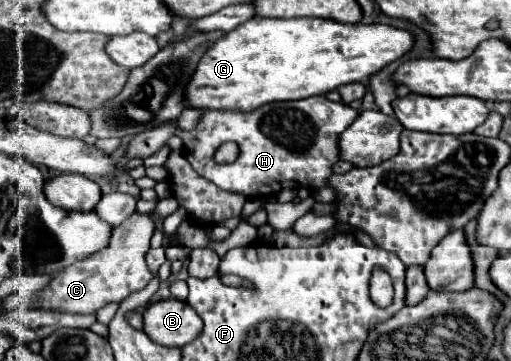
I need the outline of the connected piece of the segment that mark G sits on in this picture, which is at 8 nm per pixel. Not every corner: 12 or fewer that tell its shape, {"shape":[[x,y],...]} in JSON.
{"shape":[[252,17],[202,57],[186,105],[254,111],[366,81],[390,25]]}

